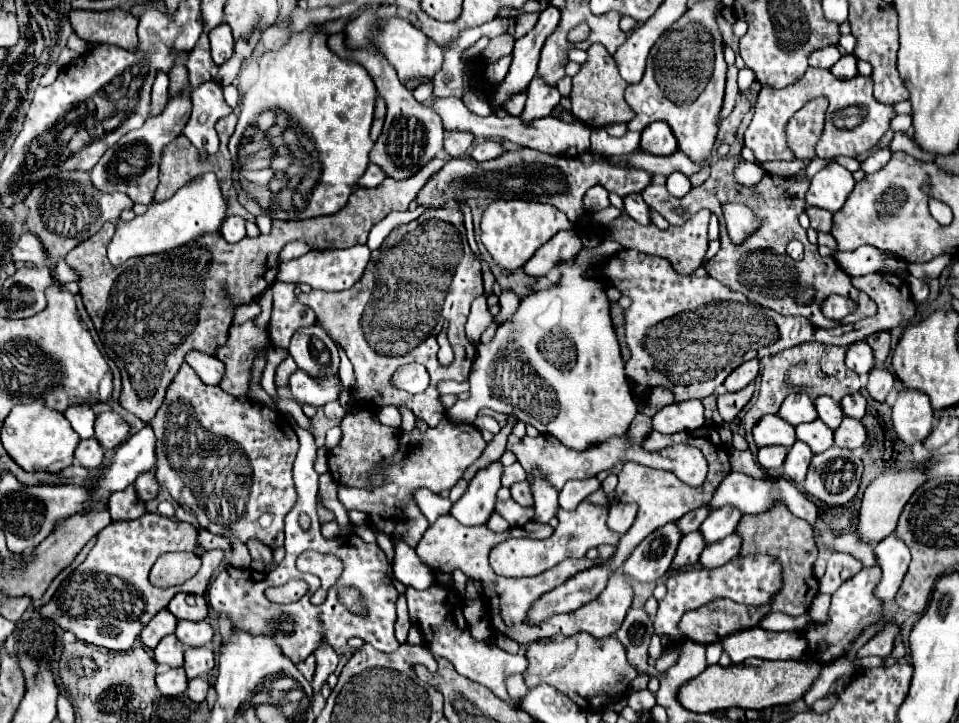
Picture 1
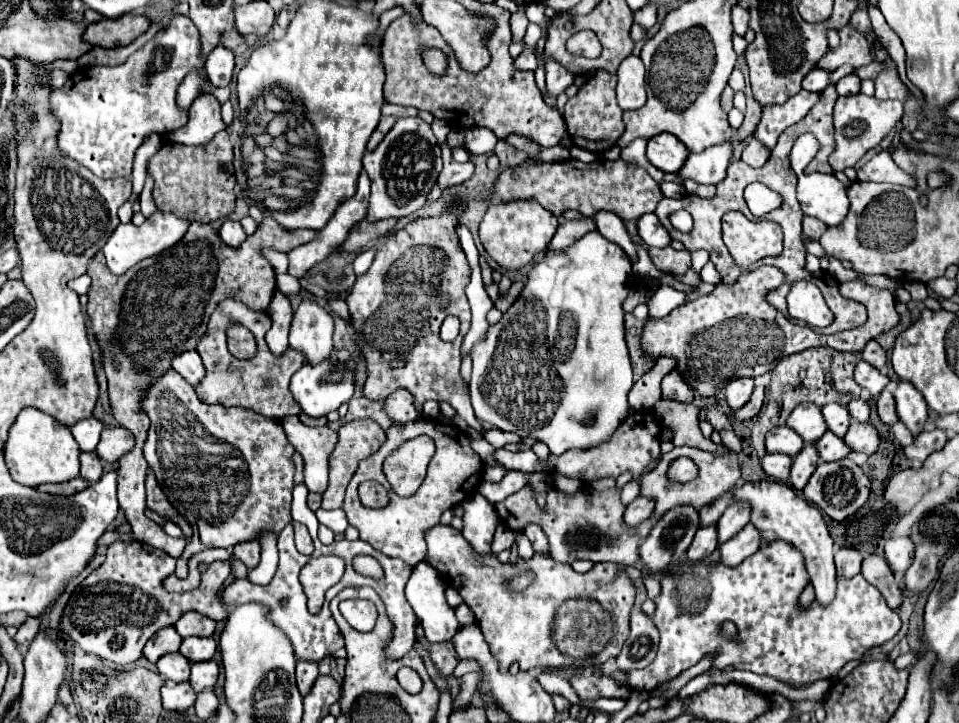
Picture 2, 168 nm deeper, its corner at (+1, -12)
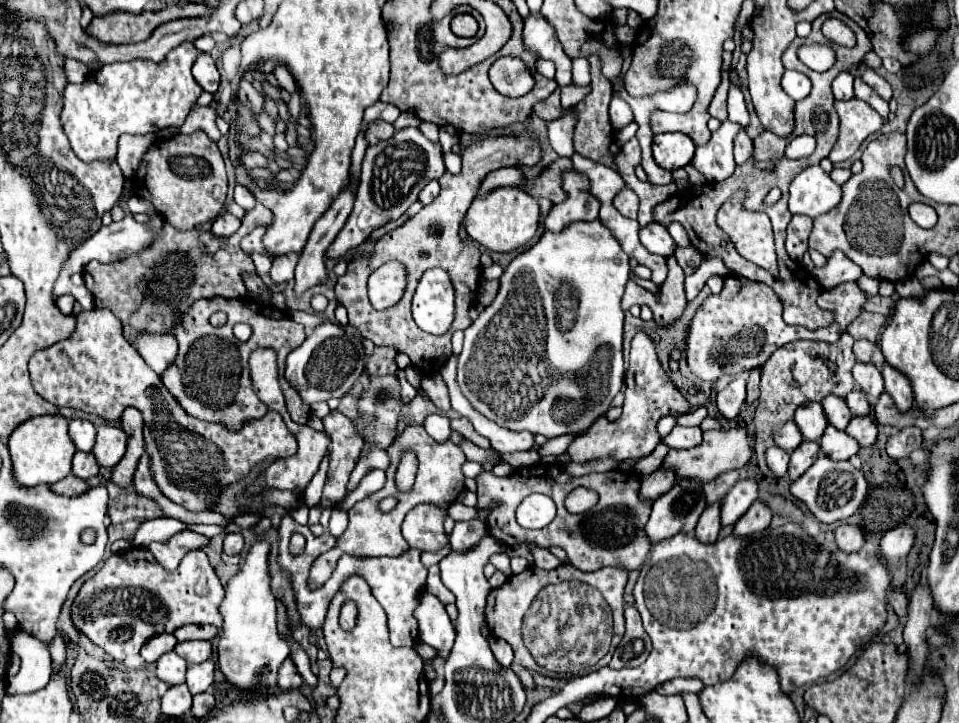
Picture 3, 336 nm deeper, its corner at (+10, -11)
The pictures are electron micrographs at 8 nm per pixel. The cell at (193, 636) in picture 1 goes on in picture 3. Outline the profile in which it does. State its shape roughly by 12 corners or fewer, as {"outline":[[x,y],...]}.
{"outline":[[182,641],[174,651],[188,665],[210,657],[210,641]]}

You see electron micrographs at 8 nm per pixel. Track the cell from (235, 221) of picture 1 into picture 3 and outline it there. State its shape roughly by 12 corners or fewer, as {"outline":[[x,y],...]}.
{"outline":[[230,213],[218,215],[212,233],[230,237],[238,231],[240,219]]}

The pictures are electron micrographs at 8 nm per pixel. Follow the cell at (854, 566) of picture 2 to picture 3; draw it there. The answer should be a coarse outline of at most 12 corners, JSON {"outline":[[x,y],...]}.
{"outline":[[840,525],[836,545],[844,553],[856,553],[864,545],[860,527]]}

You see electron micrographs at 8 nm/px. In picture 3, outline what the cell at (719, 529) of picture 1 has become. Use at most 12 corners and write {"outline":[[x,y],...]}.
{"outline":[[752,479],[738,481],[720,505],[722,527],[734,525],[758,499]]}

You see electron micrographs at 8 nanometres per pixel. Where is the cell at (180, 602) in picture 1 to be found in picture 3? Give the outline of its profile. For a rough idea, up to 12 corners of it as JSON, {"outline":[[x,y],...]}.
{"outline":[[186,625],[174,631],[178,641],[212,639],[218,633],[212,625]]}

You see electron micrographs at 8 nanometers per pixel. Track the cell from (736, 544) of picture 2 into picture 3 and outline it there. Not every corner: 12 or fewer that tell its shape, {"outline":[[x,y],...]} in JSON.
{"outline":[[762,501],[736,521],[732,535],[742,539],[770,525],[772,511]]}

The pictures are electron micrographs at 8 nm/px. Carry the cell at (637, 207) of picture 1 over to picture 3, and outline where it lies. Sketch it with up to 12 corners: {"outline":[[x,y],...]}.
{"outline":[[660,223],[640,229],[640,241],[650,253],[672,255],[676,247]]}

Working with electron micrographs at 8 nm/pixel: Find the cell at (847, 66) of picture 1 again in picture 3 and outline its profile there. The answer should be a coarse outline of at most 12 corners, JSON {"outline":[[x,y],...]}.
{"outline":[[842,71],[832,81],[836,99],[852,99],[852,75]]}

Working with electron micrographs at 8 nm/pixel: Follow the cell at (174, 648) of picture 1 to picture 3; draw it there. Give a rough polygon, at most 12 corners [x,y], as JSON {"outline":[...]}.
{"outline":[[174,651],[156,661],[156,675],[166,685],[184,683],[188,663]]}

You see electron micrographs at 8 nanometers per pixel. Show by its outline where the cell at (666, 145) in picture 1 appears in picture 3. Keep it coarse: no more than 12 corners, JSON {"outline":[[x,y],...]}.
{"outline":[[684,133],[654,135],[652,155],[668,171],[688,165],[696,145]]}

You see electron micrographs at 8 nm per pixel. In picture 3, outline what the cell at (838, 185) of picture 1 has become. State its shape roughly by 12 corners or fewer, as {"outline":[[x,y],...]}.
{"outline":[[820,167],[790,183],[790,213],[818,217],[840,203],[840,185]]}

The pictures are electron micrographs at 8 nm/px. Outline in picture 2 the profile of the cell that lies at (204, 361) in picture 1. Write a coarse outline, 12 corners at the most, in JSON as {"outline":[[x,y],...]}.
{"outline":[[195,350],[177,354],[171,368],[189,384],[203,376]]}

